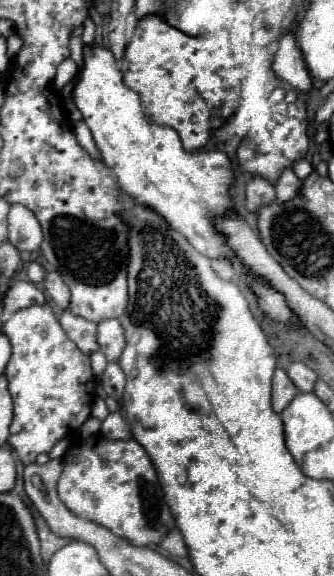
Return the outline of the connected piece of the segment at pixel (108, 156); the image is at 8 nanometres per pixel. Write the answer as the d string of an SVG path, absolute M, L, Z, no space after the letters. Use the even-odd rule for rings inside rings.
M90 18L88 26L84 26L82 42L84 64L76 74L72 100L94 136L102 162L114 170L118 184L126 194L130 194L138 204L150 206L164 216L168 224L186 236L200 254L208 258L232 256L224 236L220 236L212 226L214 216L232 208L228 188L234 174L228 156L220 150L186 152L178 132L162 124L150 124L142 112L138 94L126 88L114 54L108 48L94 44L94 22Z

